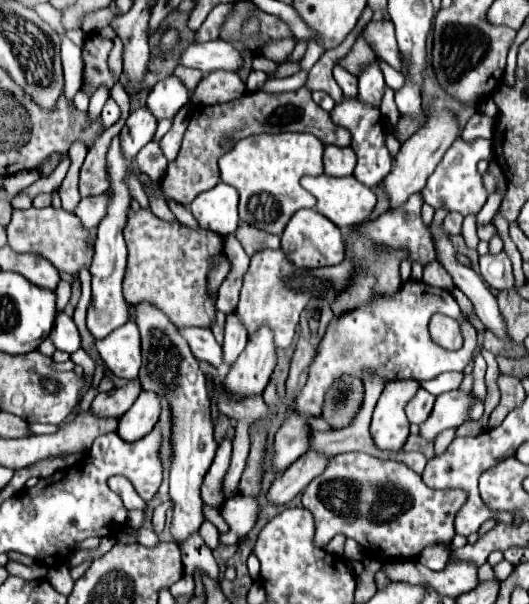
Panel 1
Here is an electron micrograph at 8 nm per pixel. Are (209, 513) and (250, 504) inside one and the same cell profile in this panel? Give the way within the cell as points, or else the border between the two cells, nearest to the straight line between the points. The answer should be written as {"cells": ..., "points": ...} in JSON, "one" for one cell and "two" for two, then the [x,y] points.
{"cells":"two","points":[[221,511],[224,520],[226,520],[226,524],[230,526],[230,530],[228,530],[228,532],[226,532],[225,534],[221,534]]}

